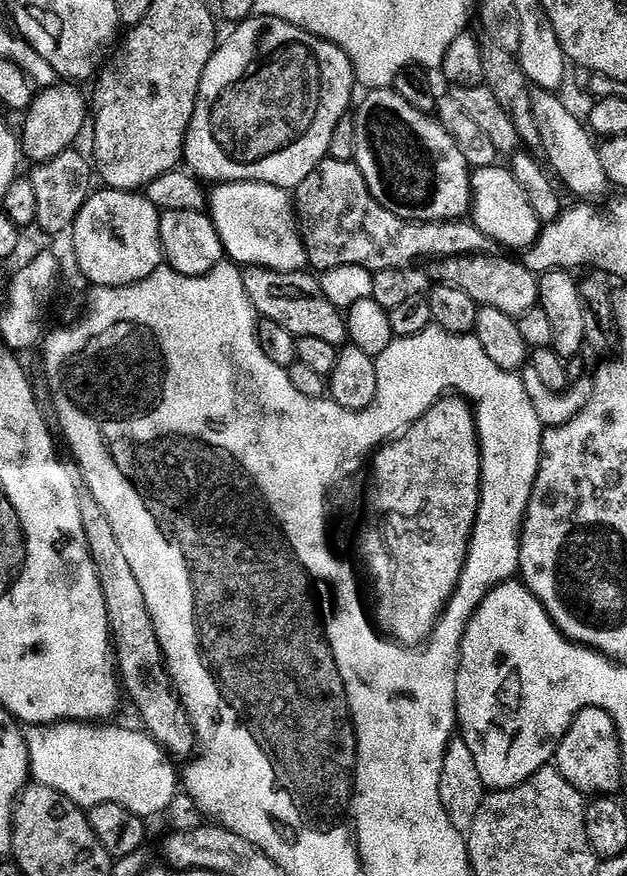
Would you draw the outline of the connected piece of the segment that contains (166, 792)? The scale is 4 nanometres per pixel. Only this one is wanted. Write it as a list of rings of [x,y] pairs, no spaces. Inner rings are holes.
[[[65,722],[29,727],[26,739],[31,779],[35,783],[50,786],[59,793],[66,794],[71,801],[85,810],[101,805],[102,802],[114,802],[145,820],[156,814],[167,813],[170,804],[180,791],[173,759],[147,732],[138,728],[130,730],[114,725]]]

